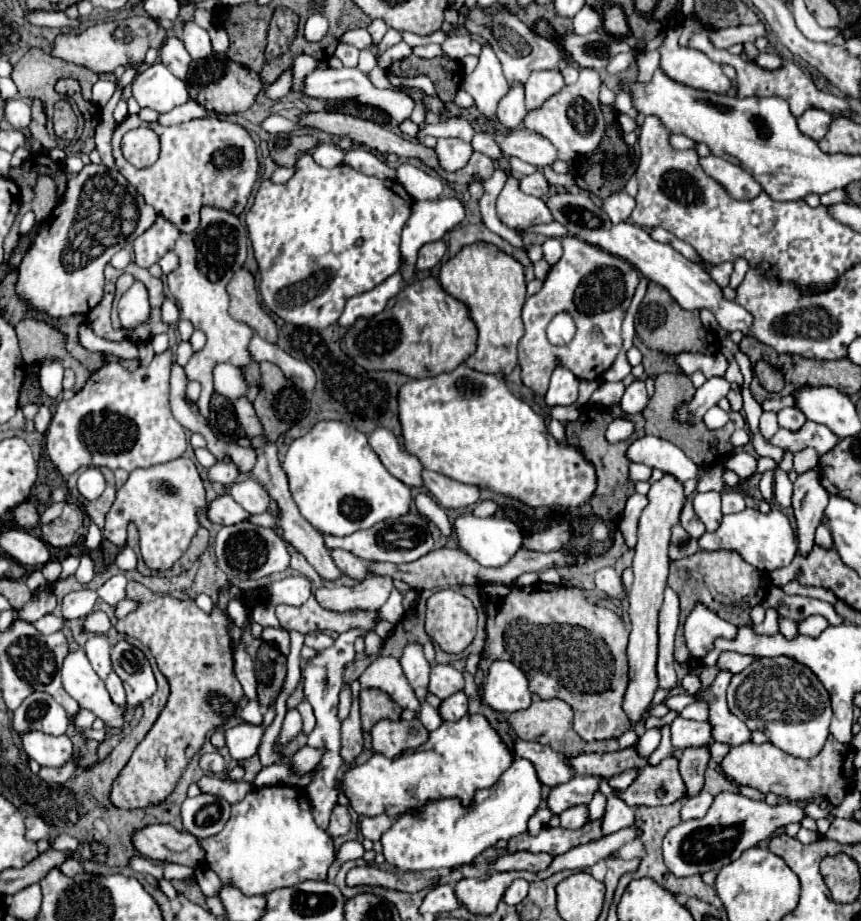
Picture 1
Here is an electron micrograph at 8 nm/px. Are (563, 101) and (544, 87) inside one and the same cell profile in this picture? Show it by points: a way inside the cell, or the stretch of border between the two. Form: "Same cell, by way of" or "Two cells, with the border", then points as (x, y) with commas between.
Two cells, with the border (527, 111), (537, 110), (539, 107), (542, 107), (544, 102), (547, 102), (554, 94), (562, 90), (565, 85)

